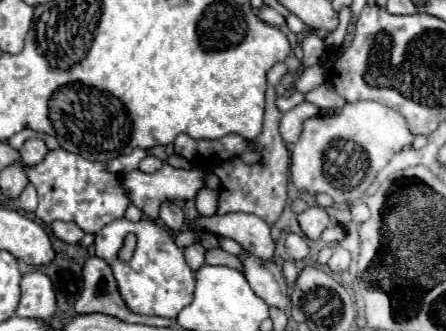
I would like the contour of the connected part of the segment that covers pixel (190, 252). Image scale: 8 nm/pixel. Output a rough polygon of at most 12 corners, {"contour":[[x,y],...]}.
{"contour":[[194,242],[184,250],[186,262],[192,270],[204,264],[206,248]]}

